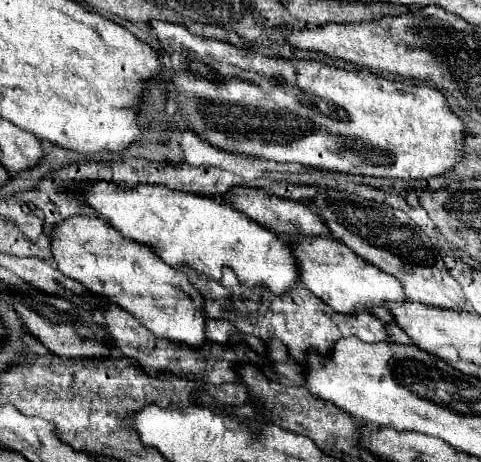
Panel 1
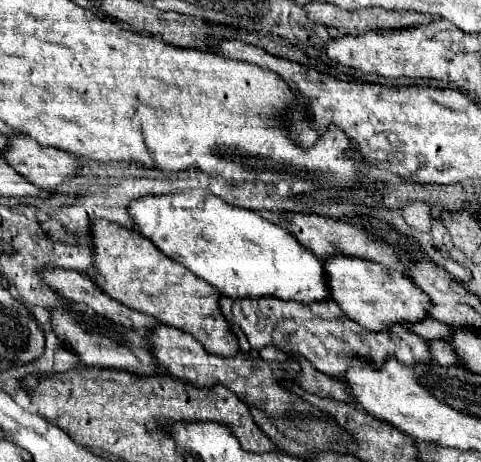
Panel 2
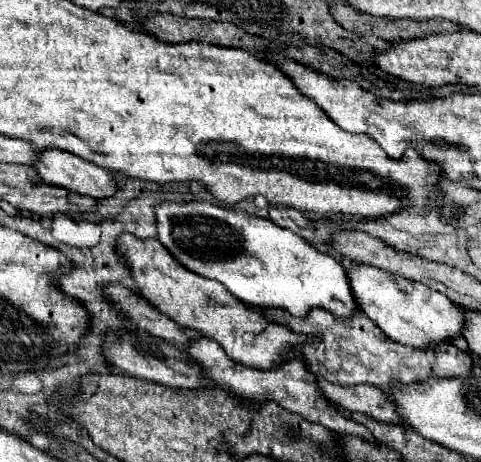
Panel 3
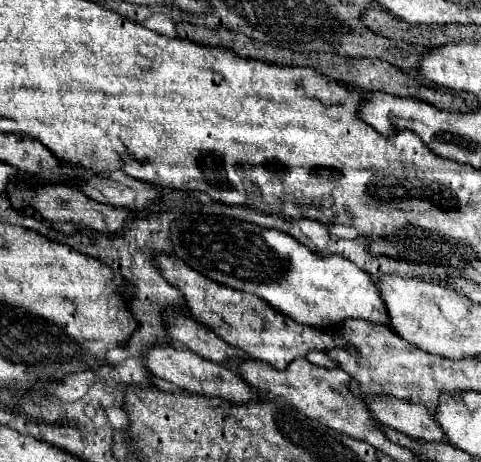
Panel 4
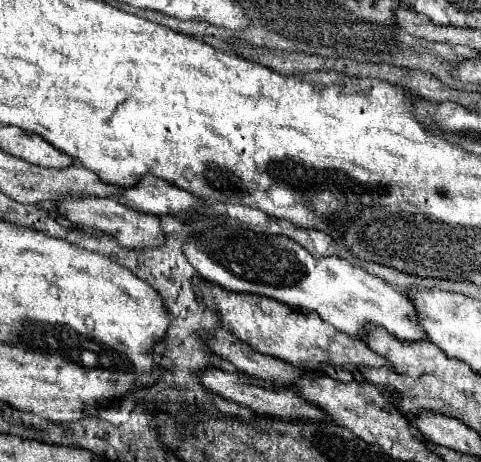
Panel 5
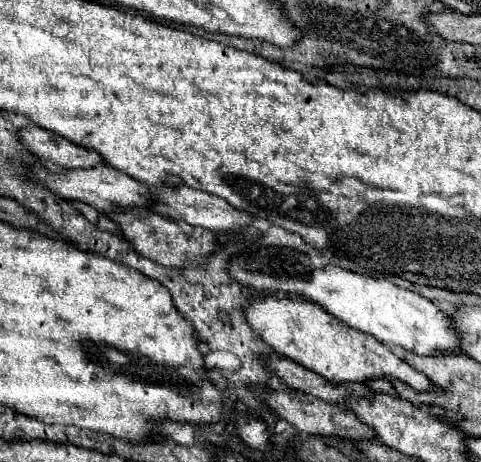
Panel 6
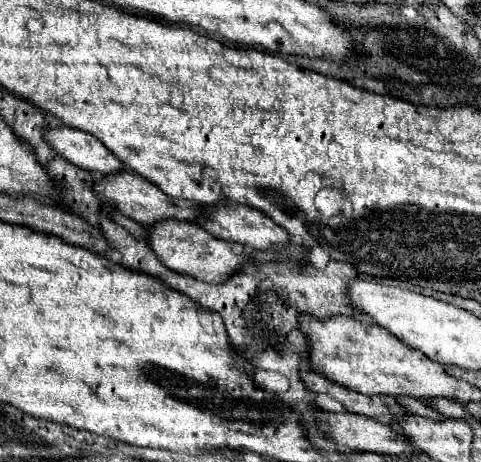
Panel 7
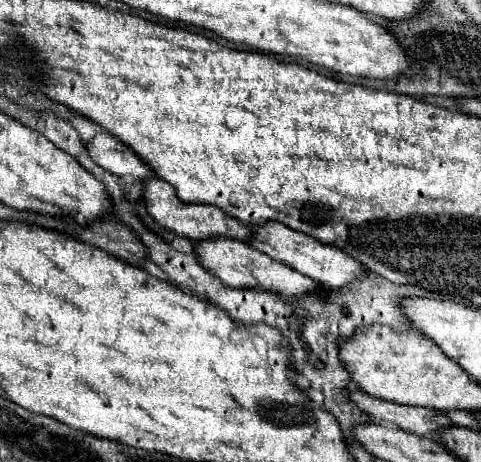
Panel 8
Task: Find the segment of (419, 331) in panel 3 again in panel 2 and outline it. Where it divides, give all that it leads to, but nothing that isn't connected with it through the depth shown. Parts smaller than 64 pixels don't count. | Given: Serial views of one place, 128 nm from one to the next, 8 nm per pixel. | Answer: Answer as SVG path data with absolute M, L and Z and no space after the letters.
M330 256L324 258L322 264L330 288L330 298L350 320L362 324L368 330L380 332L394 322L420 322L428 316L428 296L418 286L414 286L410 278L400 276L400 272L392 268L372 264L372 260L356 260L354 256Z

